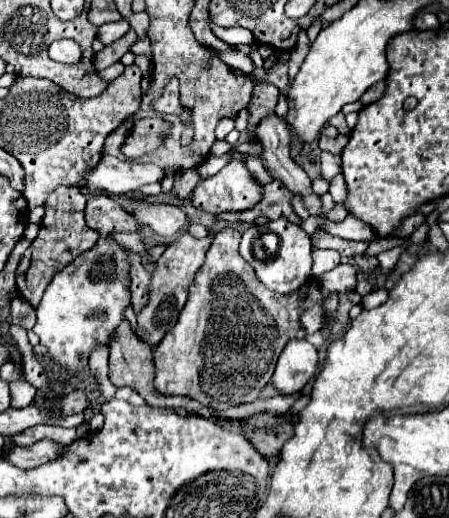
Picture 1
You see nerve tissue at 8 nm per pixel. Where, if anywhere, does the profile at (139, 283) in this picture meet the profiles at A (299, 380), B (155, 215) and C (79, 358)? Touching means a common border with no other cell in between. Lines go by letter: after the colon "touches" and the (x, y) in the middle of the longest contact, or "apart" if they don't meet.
A: apart
B: apart
C: touches (129, 275)

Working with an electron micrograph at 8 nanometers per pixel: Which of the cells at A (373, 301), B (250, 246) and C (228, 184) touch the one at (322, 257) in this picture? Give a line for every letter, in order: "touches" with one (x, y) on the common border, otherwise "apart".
A: apart
B: touches (312, 262)
C: apart

